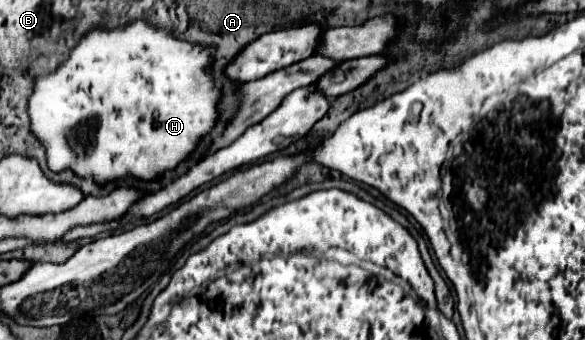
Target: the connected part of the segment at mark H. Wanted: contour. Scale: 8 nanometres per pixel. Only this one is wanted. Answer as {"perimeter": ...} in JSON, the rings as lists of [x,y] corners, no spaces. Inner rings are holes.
{"perimeter":[[[144,21],[124,29],[86,33],[56,73],[36,79],[30,97],[32,131],[46,147],[48,167],[56,173],[68,167],[82,177],[92,175],[102,185],[124,175],[156,179],[166,169],[174,169],[216,121],[220,85],[206,73],[210,53],[212,49],[178,41],[172,33],[154,29]]]}

